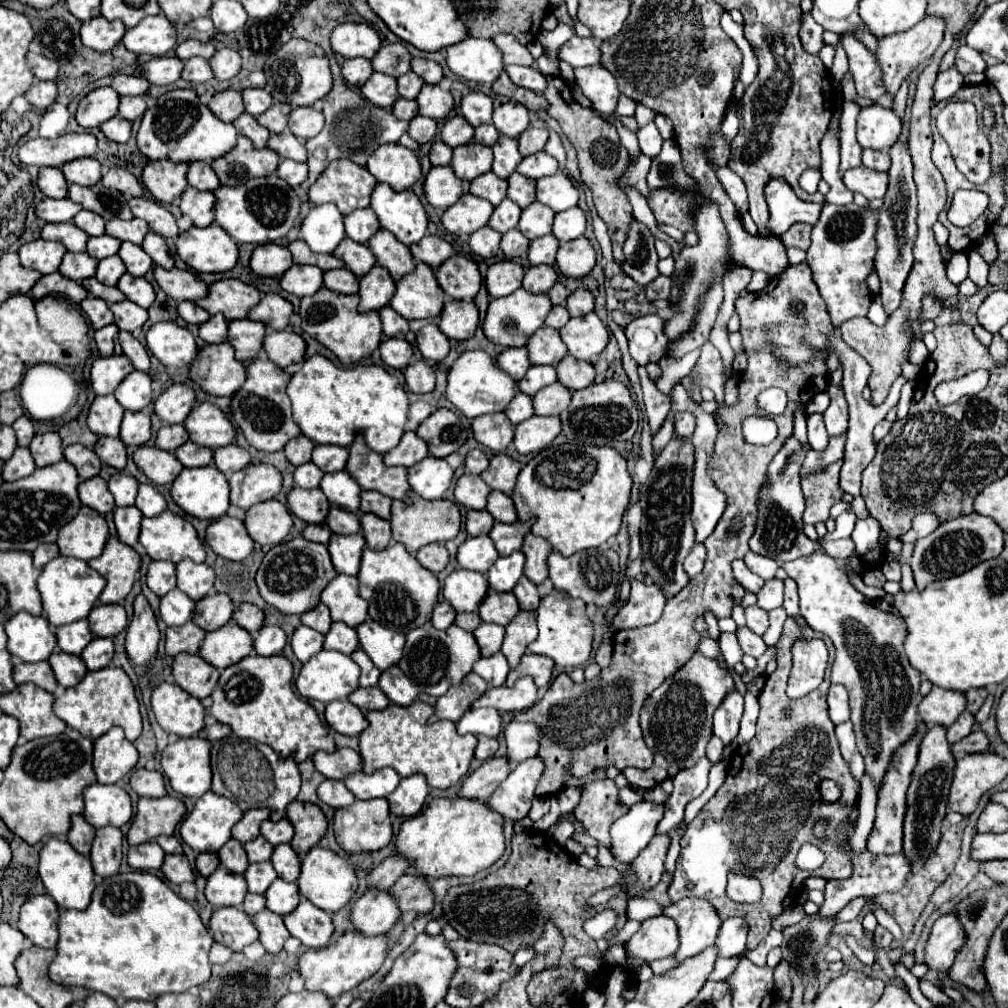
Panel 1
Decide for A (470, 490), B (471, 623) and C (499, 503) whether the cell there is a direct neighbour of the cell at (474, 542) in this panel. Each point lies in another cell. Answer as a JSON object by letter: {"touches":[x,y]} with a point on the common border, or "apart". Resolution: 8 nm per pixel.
{"A":"apart","B":"apart","C":"apart"}

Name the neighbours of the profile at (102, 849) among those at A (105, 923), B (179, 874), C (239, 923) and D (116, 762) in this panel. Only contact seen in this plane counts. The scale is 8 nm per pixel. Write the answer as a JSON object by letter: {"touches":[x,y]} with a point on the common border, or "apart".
{"A":{"touches":[108,876]},"B":"apart","C":"apart","D":"apart"}

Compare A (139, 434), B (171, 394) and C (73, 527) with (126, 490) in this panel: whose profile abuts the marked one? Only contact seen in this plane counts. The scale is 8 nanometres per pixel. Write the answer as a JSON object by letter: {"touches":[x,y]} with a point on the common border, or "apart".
{"A":"apart","B":"apart","C":"apart"}

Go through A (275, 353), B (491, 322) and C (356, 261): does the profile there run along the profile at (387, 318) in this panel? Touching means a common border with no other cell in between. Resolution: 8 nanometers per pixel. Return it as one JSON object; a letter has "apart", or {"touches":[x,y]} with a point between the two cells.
{"A":"apart","B":"apart","C":"apart"}

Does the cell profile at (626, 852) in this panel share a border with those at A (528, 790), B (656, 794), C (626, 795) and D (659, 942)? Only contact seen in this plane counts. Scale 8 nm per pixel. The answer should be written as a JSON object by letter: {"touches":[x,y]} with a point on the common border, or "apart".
{"A":"apart","B":{"touches":[653,801]},"C":{"touches":[636,803]},"D":"apart"}

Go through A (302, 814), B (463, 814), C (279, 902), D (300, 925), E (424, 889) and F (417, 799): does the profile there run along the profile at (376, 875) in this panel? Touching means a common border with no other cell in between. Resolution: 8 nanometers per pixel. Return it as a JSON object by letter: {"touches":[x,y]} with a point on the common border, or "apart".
{"A":"apart","B":{"touches":[406,859]},"C":"apart","D":"apart","E":{"touches":[398,878]},"F":"apart"}

